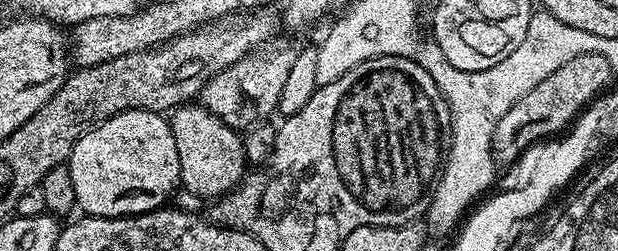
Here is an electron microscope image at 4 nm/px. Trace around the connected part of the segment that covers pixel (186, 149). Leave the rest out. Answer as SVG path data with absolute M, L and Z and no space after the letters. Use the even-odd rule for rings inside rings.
M193 102L172 109L171 123L179 154L182 189L186 188L193 196L217 198L241 183L246 175L247 156L243 151L242 137L234 129L226 126L215 114Z

